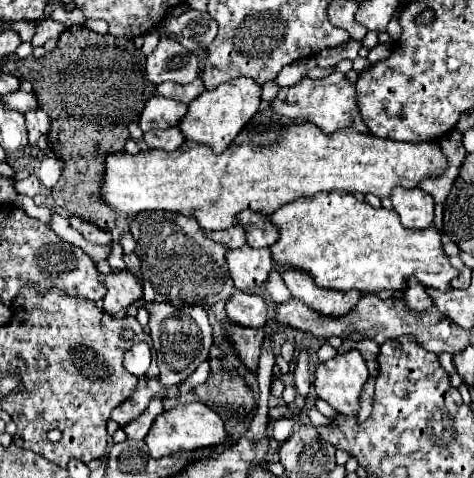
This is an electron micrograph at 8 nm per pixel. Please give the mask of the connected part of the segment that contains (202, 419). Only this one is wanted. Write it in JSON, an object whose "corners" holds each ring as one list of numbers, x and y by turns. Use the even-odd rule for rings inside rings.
{"corners":[[189,401,189,403,181,403,181,405,167,409,153,421,151,431,145,437,149,455,155,459,173,455,173,453,181,453,181,451,193,451,197,447,223,445,225,441,227,441,227,431,225,431,223,419,213,409,203,405,201,401]]}

